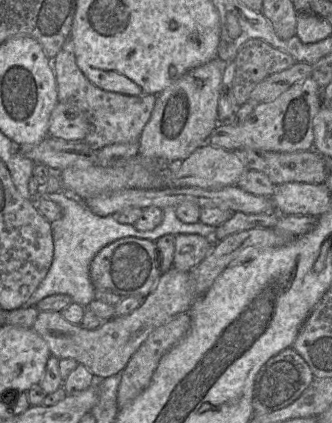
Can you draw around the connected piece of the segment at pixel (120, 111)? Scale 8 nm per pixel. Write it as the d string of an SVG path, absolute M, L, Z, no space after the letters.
M70 37L54 58L54 64L58 101L77 107L89 122L89 133L84 139L86 144L94 150L101 150L111 144L139 142L143 129L151 118L157 95L130 96L98 88L77 65L74 44Z

